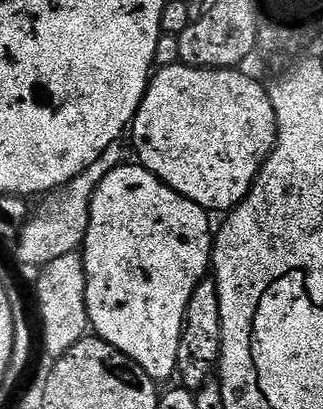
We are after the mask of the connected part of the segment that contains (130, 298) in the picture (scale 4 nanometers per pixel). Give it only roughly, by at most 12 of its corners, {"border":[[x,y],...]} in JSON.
{"border":[[139,163],[99,183],[92,332],[164,383],[211,269],[201,205]]}

